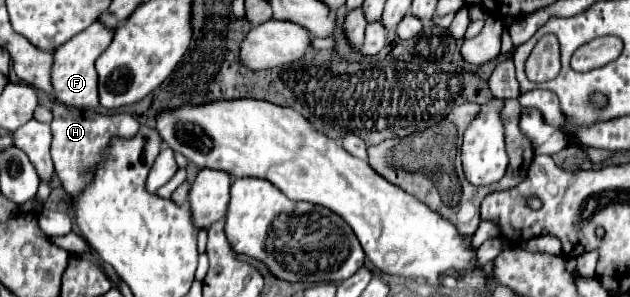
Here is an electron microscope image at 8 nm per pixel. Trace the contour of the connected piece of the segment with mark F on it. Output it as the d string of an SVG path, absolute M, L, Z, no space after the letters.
M94 22L90 28L76 34L70 42L62 44L54 52L54 70L52 70L52 86L56 98L74 108L98 108L98 72L96 72L96 58L110 46L114 38L114 28L104 26L102 22Z

